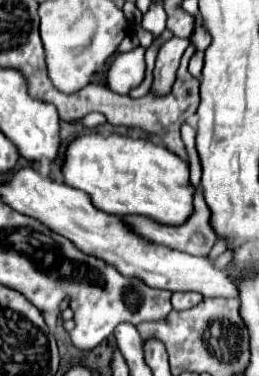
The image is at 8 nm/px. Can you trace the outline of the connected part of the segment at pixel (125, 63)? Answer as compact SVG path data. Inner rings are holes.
M136 47L128 53L120 53L110 71L108 71L108 87L118 95L128 95L134 87L144 81L146 63L144 63L144 47Z

